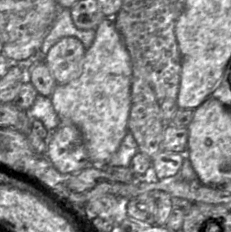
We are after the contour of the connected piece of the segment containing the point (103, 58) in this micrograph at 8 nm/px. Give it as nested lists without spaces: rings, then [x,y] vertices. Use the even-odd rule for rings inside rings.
[[[105,18],[96,28],[92,45],[86,49],[81,62],[80,74],[65,85],[57,84],[50,96],[60,120],[69,120],[80,130],[92,165],[105,166],[118,150],[128,132],[128,118],[131,109],[131,81],[132,64],[130,55],[115,27],[113,18]]]

